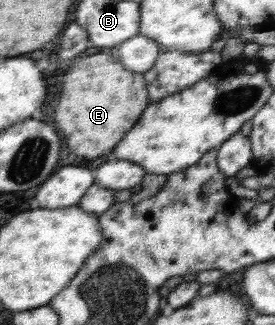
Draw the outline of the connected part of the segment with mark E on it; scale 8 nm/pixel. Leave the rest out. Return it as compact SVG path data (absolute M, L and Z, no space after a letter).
M97 53L73 63L65 75L63 93L55 107L55 123L65 135L65 143L71 153L97 159L113 152L115 145L124 139L125 133L140 121L149 105L148 85L144 73L127 71L121 63L107 59L107 55Z

